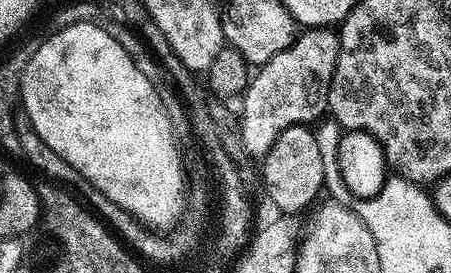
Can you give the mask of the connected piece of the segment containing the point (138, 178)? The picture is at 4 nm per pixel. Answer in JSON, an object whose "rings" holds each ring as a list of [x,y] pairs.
{"rings":[[[99,22],[70,25],[53,30],[49,35],[20,77],[18,99],[30,117],[34,133],[38,133],[62,161],[78,169],[94,189],[110,197],[114,205],[126,209],[141,223],[152,229],[173,224],[180,217],[186,199],[186,178],[157,87],[142,75],[122,45],[114,41]]]}

